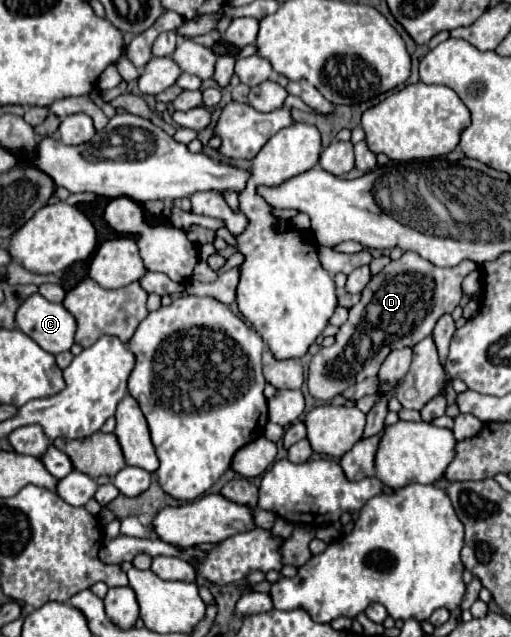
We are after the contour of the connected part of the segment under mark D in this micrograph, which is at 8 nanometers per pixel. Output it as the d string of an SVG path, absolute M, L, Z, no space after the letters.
M403 252L399 260L389 262L377 276L369 280L361 292L361 300L349 310L347 322L339 328L335 344L321 348L309 368L309 394L315 400L331 400L349 386L371 378L381 368L387 354L395 348L413 348L427 338L443 314L451 314L461 300L463 278L479 266L465 260L451 268L439 268L417 252Z

